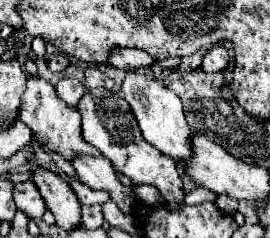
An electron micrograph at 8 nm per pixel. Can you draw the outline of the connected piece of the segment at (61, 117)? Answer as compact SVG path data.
M38 75L28 77L26 79L26 91L22 95L22 105L18 111L18 117L24 125L28 125L34 133L34 137L44 143L46 147L50 147L54 153L62 155L64 159L74 159L78 155L94 155L100 157L100 151L96 151L96 147L90 147L88 143L84 143L82 133L80 133L80 113L76 107L68 107L58 95L54 85L50 85L48 81L40 79Z

